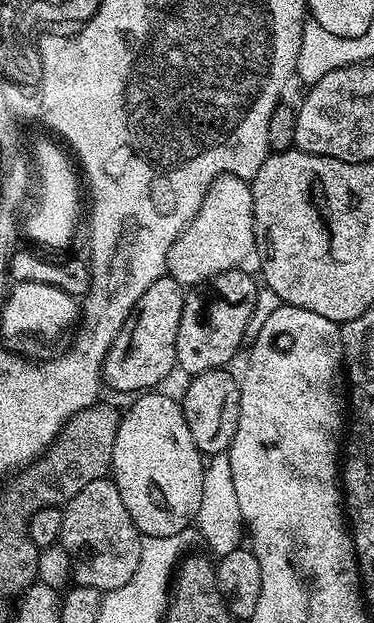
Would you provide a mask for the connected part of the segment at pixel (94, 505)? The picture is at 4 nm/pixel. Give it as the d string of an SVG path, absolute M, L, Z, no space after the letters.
M109 476L96 479L84 487L62 509L59 542L76 555L76 577L84 587L99 591L124 587L136 575L142 558L143 538L132 523L120 491Z

